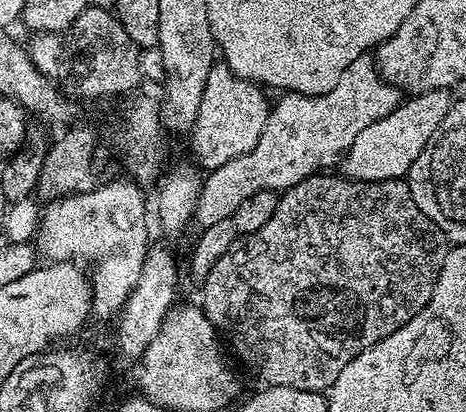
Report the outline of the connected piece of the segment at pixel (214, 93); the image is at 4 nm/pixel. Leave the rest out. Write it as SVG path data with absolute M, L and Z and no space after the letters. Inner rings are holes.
M224 62L214 63L199 102L197 117L187 136L194 158L205 170L223 166L231 162L231 158L239 158L251 151L269 117L271 100L265 96L268 96L266 89L260 84L239 78Z

